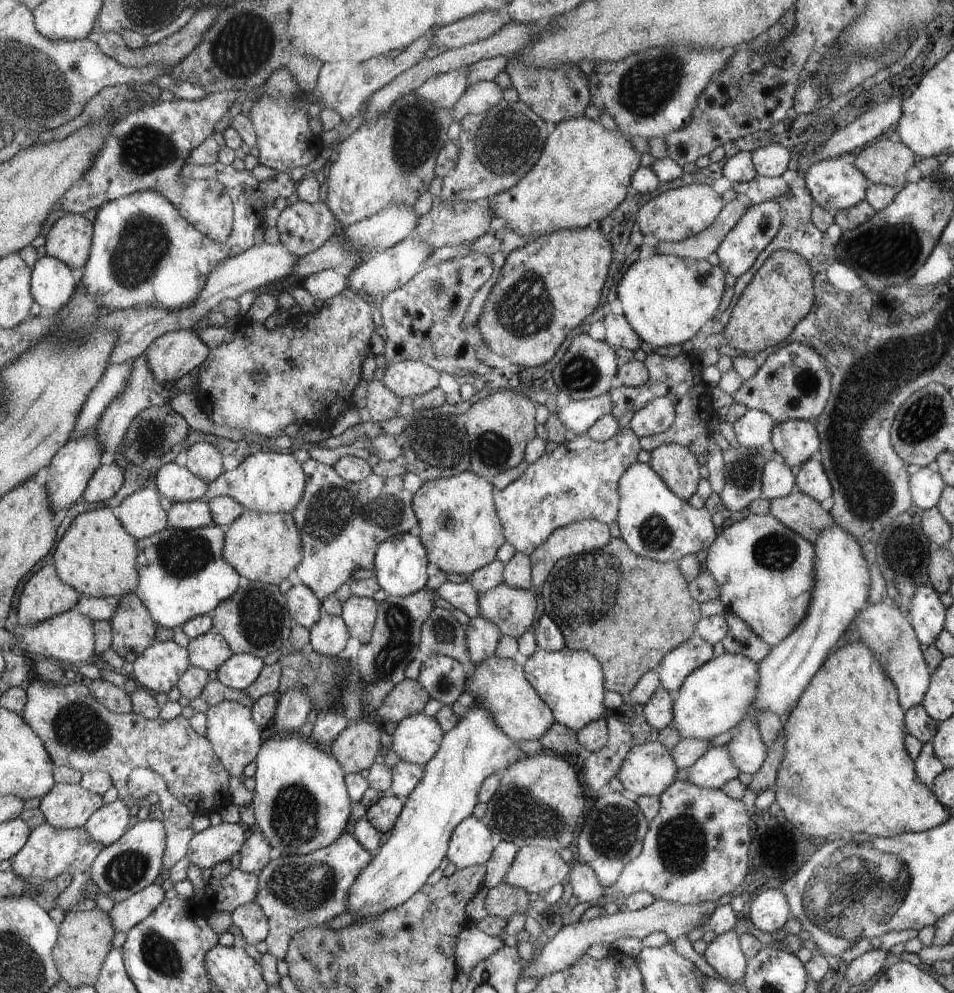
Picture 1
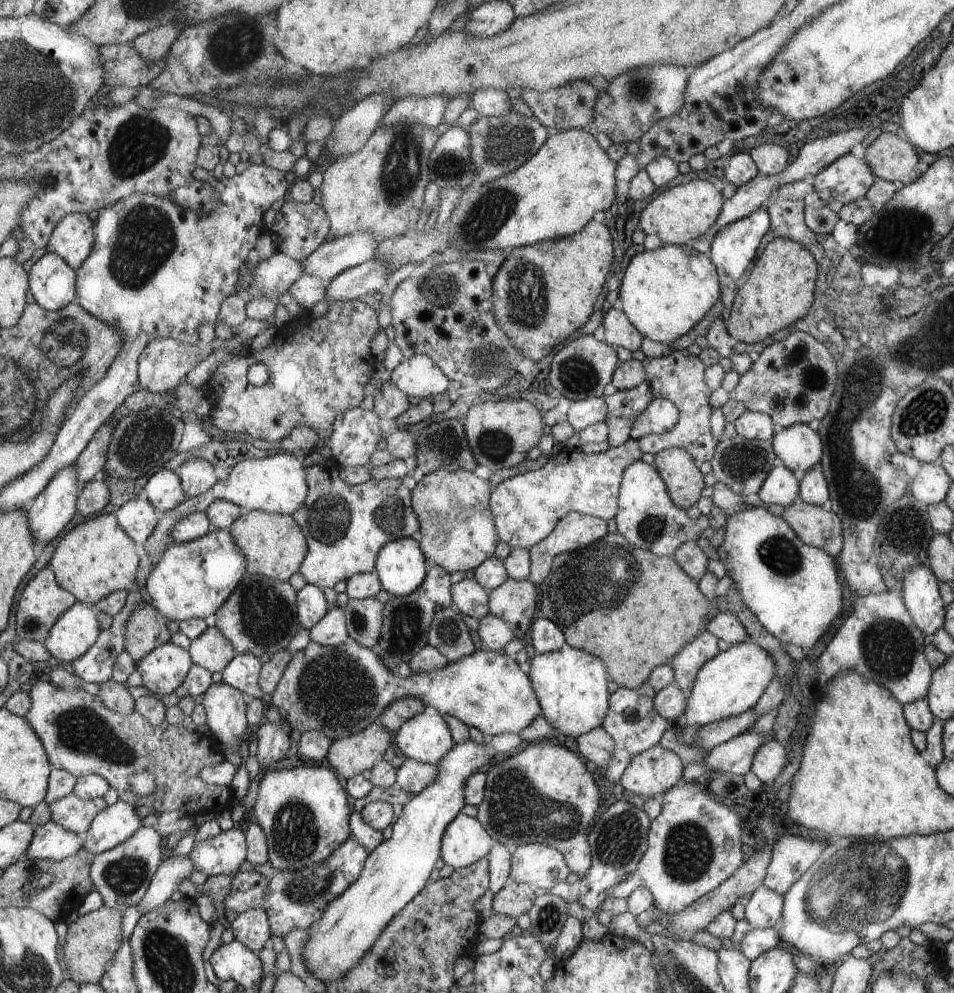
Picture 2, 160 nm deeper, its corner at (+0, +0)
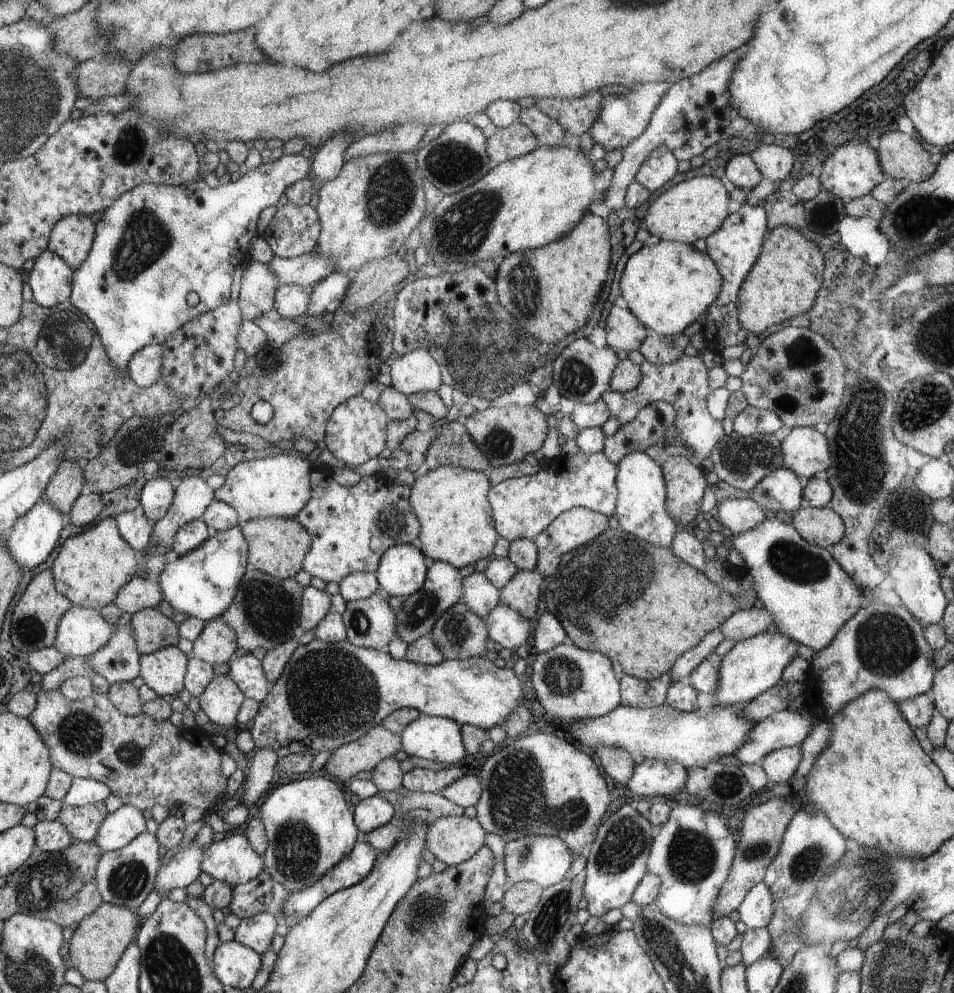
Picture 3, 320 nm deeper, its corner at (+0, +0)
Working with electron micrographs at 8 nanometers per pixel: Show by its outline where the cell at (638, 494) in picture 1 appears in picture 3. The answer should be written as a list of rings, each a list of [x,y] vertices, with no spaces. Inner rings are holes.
[[[634,450],[618,461],[617,485],[620,496],[616,518],[620,525],[619,530],[626,530],[653,545],[670,547],[680,528],[669,514],[668,508],[664,508],[664,502],[668,502],[668,484],[664,484],[662,469],[645,450]]]

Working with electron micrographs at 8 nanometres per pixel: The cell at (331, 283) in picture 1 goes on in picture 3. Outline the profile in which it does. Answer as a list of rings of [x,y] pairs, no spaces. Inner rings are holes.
[[[281,284],[274,293],[274,309],[282,318],[298,318],[309,308],[313,288]]]

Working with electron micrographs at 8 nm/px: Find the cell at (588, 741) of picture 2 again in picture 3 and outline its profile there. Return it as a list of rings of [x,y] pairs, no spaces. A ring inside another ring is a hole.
[[[599,747],[596,750],[598,760],[606,774],[618,782],[618,784],[628,784],[633,778],[637,761],[629,751],[619,749],[618,747]]]

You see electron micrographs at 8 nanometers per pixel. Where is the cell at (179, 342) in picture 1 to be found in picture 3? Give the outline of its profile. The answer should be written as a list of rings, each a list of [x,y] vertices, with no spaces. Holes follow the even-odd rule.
[[[150,345],[137,350],[130,358],[127,370],[131,382],[146,388],[161,381],[162,351],[160,345]]]

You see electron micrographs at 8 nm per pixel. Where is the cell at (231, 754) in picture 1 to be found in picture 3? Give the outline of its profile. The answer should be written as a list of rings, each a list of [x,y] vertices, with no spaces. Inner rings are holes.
[[[228,673],[215,675],[210,684],[197,696],[201,709],[218,726],[232,727],[236,714],[245,702],[245,693]]]

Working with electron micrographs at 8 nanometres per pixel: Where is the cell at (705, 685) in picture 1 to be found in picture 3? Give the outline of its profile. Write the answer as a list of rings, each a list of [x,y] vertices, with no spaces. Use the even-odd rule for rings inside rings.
[[[782,631],[760,633],[753,637],[738,641],[731,650],[722,657],[719,668],[719,683],[715,690],[715,705],[741,707],[753,701],[759,694],[776,686],[782,678],[786,665],[797,656],[799,644]]]

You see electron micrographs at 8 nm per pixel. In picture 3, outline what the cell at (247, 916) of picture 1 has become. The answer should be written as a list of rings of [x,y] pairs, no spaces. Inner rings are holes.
[[[270,912],[258,913],[253,917],[242,919],[233,931],[235,941],[264,954],[271,947],[278,923]]]

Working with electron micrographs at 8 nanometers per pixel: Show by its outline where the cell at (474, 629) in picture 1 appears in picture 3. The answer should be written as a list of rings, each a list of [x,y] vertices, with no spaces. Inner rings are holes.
[[[506,603],[495,606],[485,618],[489,638],[497,643],[498,647],[521,648],[527,647],[530,638],[531,620],[521,615]]]

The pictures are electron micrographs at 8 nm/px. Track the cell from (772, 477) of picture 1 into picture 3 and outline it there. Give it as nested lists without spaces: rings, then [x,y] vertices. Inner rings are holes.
[[[786,466],[778,467],[750,490],[750,498],[764,510],[795,513],[804,505],[804,482]]]

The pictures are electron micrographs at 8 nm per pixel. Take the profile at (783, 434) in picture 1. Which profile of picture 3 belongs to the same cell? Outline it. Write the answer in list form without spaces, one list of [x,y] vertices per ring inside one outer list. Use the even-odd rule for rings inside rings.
[[[793,427],[781,442],[784,466],[803,481],[830,466],[828,440],[816,427]]]

